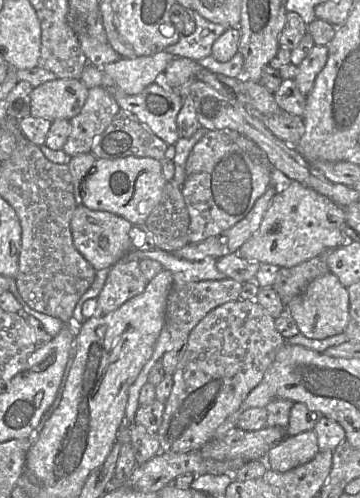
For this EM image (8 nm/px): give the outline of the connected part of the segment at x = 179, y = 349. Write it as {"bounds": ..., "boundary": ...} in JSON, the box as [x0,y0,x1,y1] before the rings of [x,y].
{"bounds":[161,277,243,374],"boundary":[[[228,277],[222,280],[173,284],[167,298],[165,313],[165,325],[171,335],[169,349],[161,359],[165,374],[173,374],[176,370],[187,348],[188,338],[193,328],[214,308],[227,302],[238,300],[242,286],[243,283]]]}

